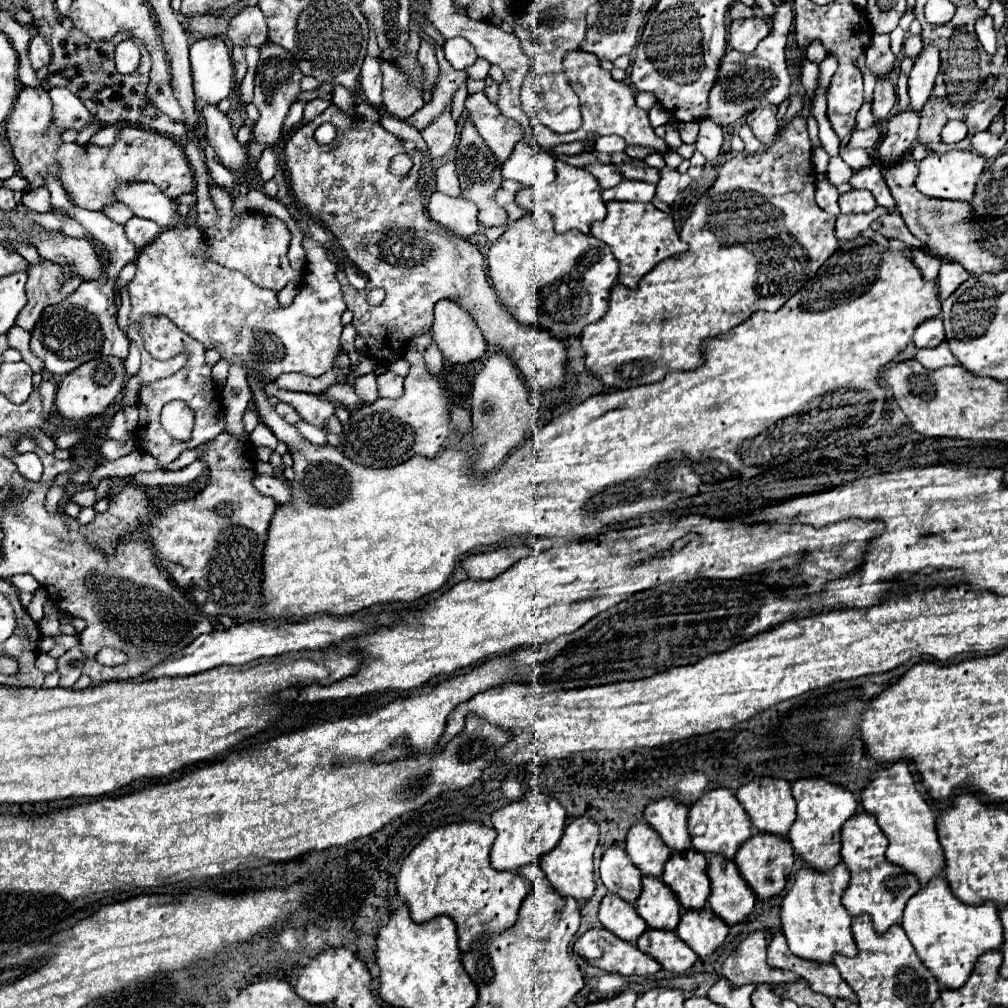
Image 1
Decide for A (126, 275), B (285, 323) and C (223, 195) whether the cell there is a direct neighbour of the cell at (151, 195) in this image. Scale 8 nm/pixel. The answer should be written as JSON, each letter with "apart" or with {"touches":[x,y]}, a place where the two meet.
{"A":"apart","B":{"touches":[173,227]},"C":"apart"}

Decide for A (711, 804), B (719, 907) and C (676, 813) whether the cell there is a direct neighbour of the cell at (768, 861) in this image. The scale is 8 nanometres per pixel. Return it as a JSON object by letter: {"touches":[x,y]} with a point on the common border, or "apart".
{"A":{"touches":[742,845]},"B":{"touches":[745,880]},"C":"apart"}

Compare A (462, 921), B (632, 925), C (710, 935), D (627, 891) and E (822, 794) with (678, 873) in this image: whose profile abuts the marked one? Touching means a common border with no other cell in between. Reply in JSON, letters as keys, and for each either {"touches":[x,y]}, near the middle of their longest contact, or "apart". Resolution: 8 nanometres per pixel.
{"A":"apart","B":"apart","C":{"touches":[694,909]},"D":"apart","E":"apart"}

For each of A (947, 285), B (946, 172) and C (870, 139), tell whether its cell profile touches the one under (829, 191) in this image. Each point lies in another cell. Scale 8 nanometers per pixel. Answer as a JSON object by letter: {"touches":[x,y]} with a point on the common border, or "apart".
{"A":"apart","B":"apart","C":"apart"}

